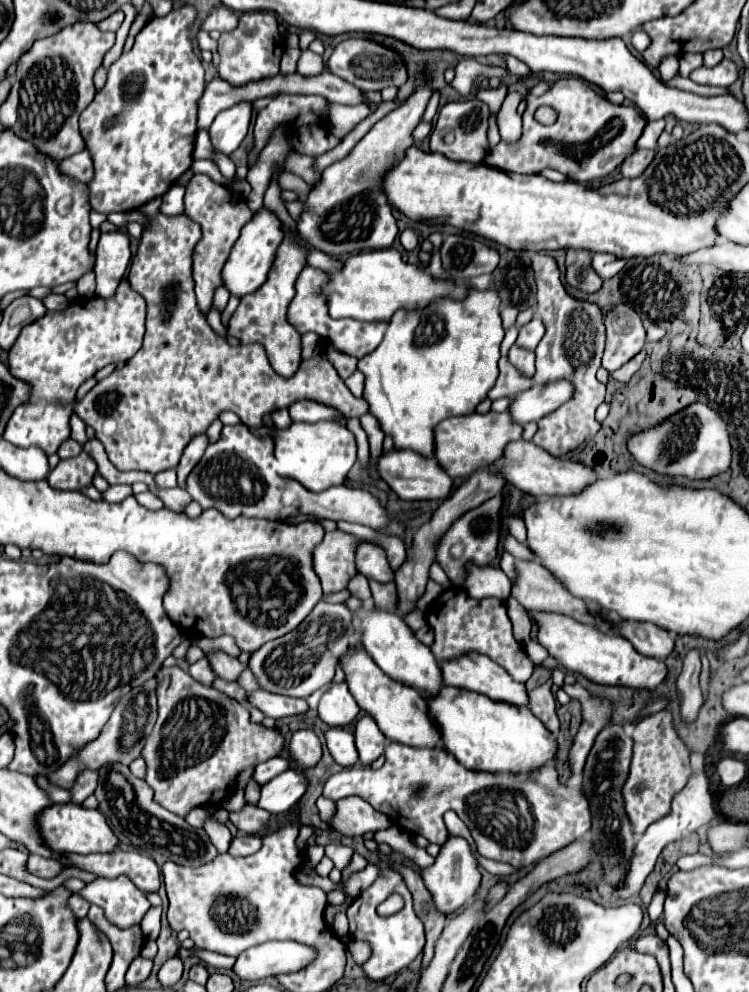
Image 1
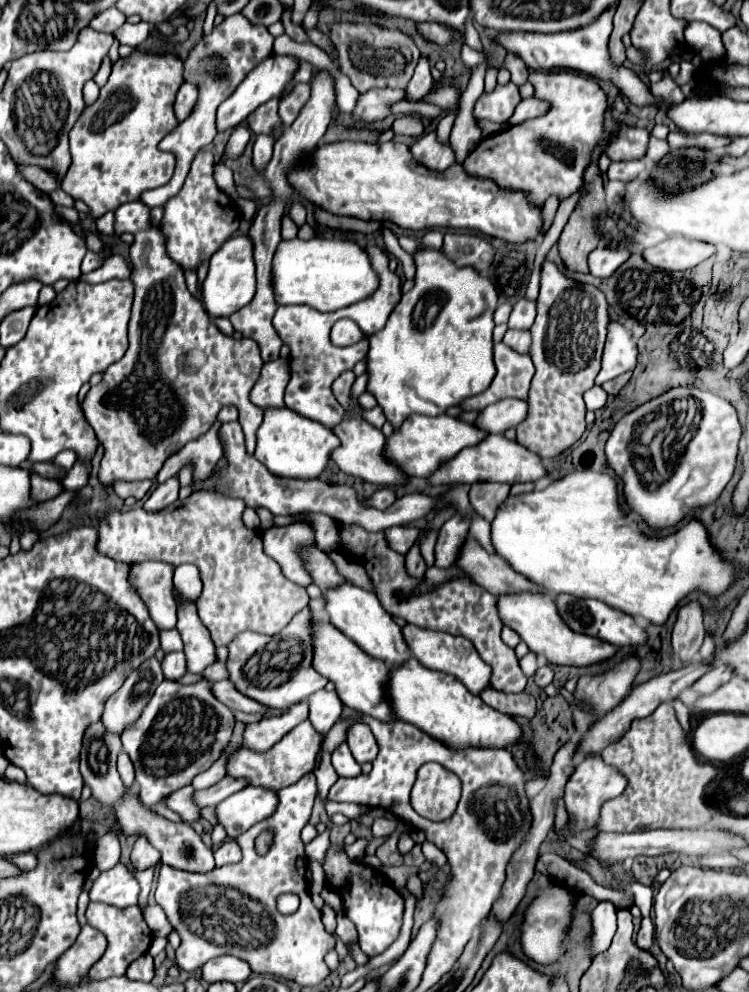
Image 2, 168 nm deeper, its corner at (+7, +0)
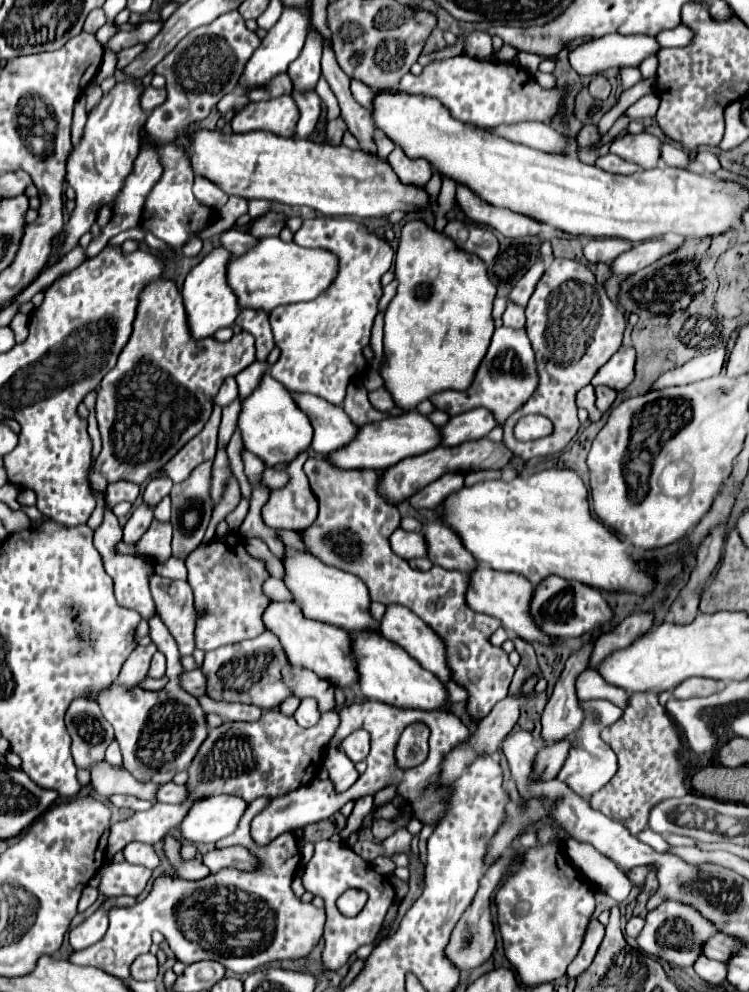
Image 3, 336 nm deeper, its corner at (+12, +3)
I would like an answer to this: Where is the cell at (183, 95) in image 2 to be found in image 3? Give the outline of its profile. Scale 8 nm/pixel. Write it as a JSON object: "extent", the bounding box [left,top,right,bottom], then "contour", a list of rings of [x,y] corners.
{"extent":[141,86,165,112],"contour":[[[149,86],[149,88],[145,88],[143,90],[143,96],[141,96],[141,104],[143,104],[143,110],[147,110],[147,112],[151,112],[155,106],[159,106],[159,104],[163,104],[165,102],[165,88],[153,88],[153,86]]]}

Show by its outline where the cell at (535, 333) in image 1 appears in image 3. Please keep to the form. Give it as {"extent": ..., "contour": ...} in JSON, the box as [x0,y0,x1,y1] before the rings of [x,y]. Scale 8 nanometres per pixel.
{"extent":[509,258,545,306],"contour":[[[539,258],[539,260],[537,260],[537,262],[527,270],[527,274],[525,274],[525,276],[523,276],[515,286],[513,286],[509,298],[511,298],[515,304],[525,306],[525,304],[529,302],[533,290],[535,290],[535,284],[537,284],[539,278],[543,276],[543,272],[545,272],[545,264],[543,264],[543,260]]]}

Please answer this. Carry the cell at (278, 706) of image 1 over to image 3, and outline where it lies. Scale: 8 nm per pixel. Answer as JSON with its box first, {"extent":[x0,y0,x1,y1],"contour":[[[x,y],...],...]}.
{"extent":[179,668,205,696],"contour":[[[199,668],[191,670],[191,672],[183,672],[179,684],[183,686],[185,692],[191,692],[193,696],[201,696],[205,694],[205,676]]]}

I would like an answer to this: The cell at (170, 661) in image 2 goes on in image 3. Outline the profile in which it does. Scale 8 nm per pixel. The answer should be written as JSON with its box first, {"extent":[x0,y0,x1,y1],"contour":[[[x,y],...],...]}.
{"extent":[147,652,165,678],"contour":[[[155,652],[147,676],[149,678],[161,678],[161,676],[165,676],[165,656],[161,652]]]}

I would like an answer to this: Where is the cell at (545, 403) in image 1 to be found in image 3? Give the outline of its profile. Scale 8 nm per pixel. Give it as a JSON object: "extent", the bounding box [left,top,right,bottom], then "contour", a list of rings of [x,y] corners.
{"extent":[439,408,493,446],"contour":[[[475,408],[459,416],[451,416],[449,422],[439,428],[439,432],[443,432],[443,446],[459,446],[469,440],[485,438],[493,428],[493,414],[483,408]]]}

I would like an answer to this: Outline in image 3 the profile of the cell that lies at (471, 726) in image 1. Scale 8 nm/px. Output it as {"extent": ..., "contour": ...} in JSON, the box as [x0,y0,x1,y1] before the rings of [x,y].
{"extent":[355,632,447,710],"contour":[[[363,632],[363,636],[355,636],[355,662],[359,672],[359,692],[367,700],[379,700],[399,708],[419,708],[419,710],[443,710],[447,706],[447,692],[445,686],[437,680],[437,676],[421,668],[417,660],[413,660],[403,648],[399,648],[399,644],[383,638],[379,632]]]}

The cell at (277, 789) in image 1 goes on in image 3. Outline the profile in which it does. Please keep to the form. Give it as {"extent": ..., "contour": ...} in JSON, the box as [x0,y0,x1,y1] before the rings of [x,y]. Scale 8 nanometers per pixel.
{"extent":[179,794,247,844],"contour":[[[221,794],[203,798],[191,806],[179,824],[181,840],[187,840],[191,844],[215,844],[217,840],[235,832],[245,808],[247,802],[237,796]]]}

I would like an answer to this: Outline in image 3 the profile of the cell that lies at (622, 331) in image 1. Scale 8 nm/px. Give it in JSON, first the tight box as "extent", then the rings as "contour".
{"extent":[591,346,635,390],"contour":[[[621,346],[609,362],[591,380],[593,386],[609,386],[613,390],[625,390],[635,378],[635,350]]]}

